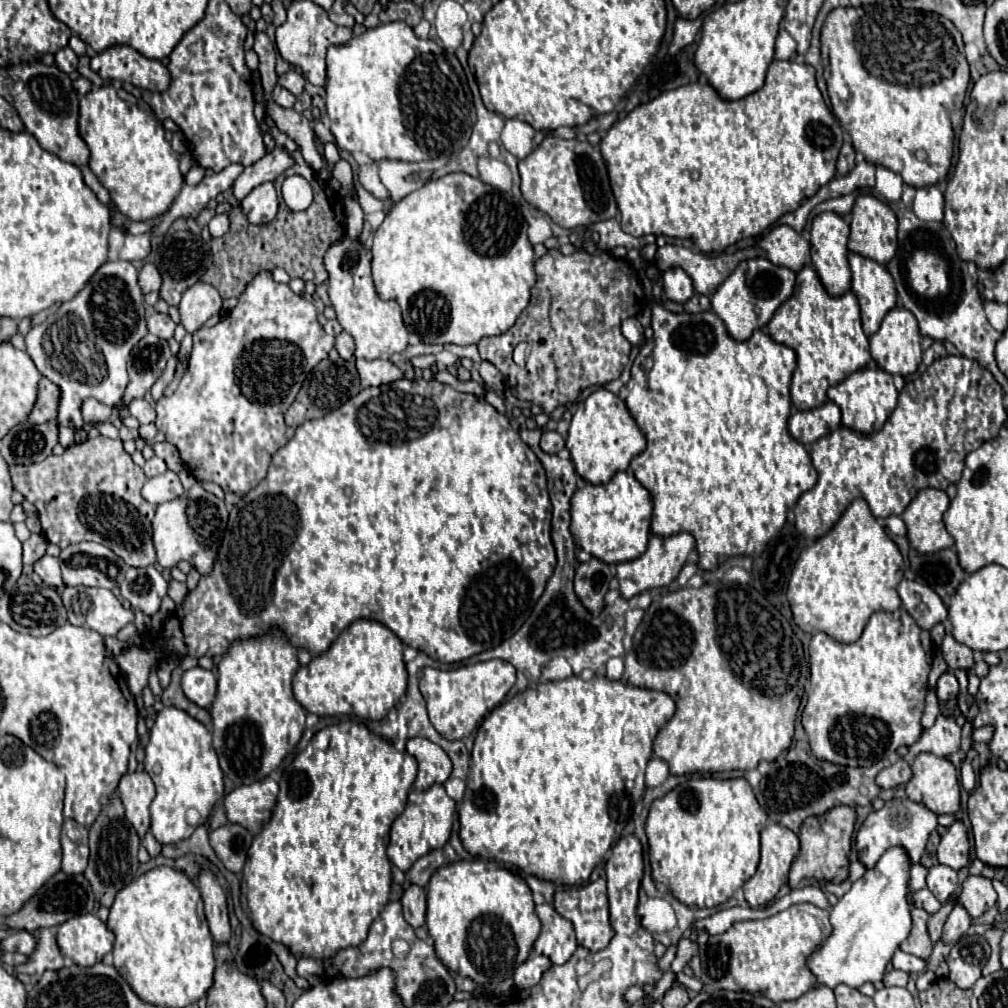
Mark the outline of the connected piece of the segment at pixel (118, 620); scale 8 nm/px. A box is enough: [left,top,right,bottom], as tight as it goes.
[83,588,133,636]

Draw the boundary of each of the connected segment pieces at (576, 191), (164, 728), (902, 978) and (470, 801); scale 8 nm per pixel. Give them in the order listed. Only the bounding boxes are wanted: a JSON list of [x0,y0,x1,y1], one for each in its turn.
[[519,136,619,230],[144,708,225,844],[883,970,909,986],[459,676,675,886]]

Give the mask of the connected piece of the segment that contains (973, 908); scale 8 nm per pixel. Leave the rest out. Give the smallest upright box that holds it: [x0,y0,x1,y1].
[959,876,997,918]

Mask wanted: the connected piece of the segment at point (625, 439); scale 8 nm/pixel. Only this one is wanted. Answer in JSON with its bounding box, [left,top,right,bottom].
[567,388,645,484]

